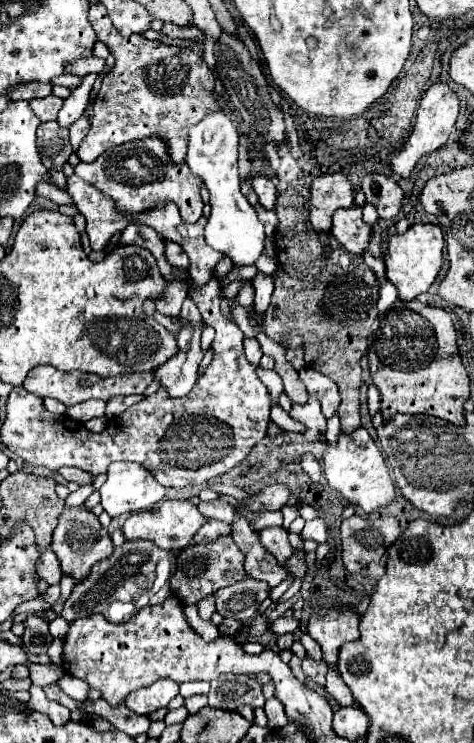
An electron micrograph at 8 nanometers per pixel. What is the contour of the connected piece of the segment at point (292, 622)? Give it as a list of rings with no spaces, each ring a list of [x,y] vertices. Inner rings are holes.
[[[278,616],[278,618],[272,622],[272,632],[274,632],[274,634],[286,634],[286,632],[298,630],[298,626],[300,626],[298,618],[294,618],[294,616]]]

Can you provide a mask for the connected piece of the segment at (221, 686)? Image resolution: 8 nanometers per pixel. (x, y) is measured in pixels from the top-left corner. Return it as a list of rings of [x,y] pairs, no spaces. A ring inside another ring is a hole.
[[[218,676],[208,692],[208,706],[222,710],[238,710],[240,706],[262,708],[264,696],[254,676]]]

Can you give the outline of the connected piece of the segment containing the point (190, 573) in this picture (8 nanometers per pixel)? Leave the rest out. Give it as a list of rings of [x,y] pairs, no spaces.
[[[218,540],[218,544],[188,548],[186,552],[178,554],[176,572],[170,578],[172,592],[184,602],[184,604],[198,604],[202,598],[214,594],[218,588],[230,586],[246,576],[244,572],[244,556],[234,544],[234,540]]]

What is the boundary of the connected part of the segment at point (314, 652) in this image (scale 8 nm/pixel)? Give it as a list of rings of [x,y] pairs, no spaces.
[[[303,633],[299,641],[304,646],[309,656],[312,656],[312,658],[316,660],[322,659],[321,647],[308,633]]]

